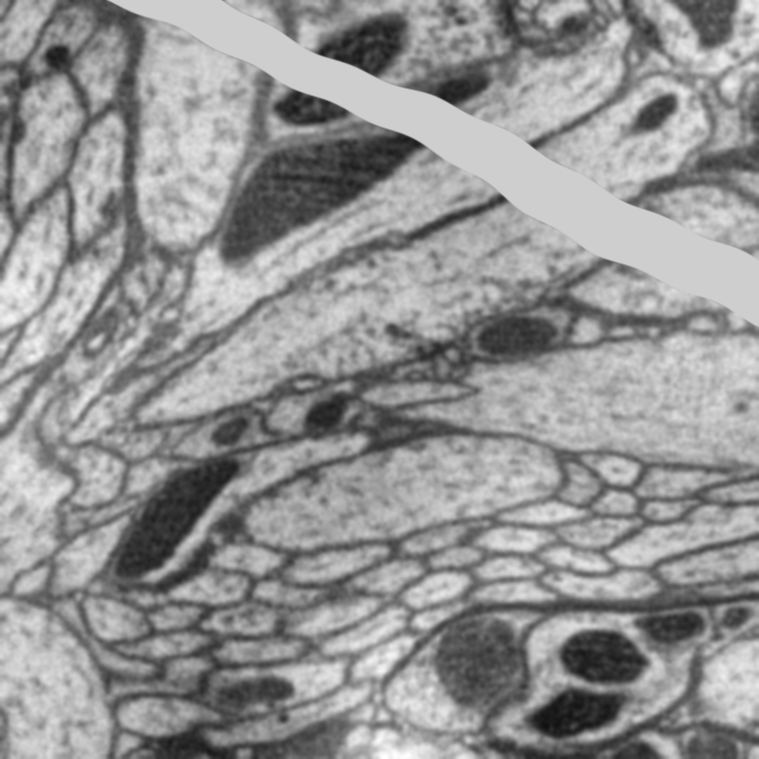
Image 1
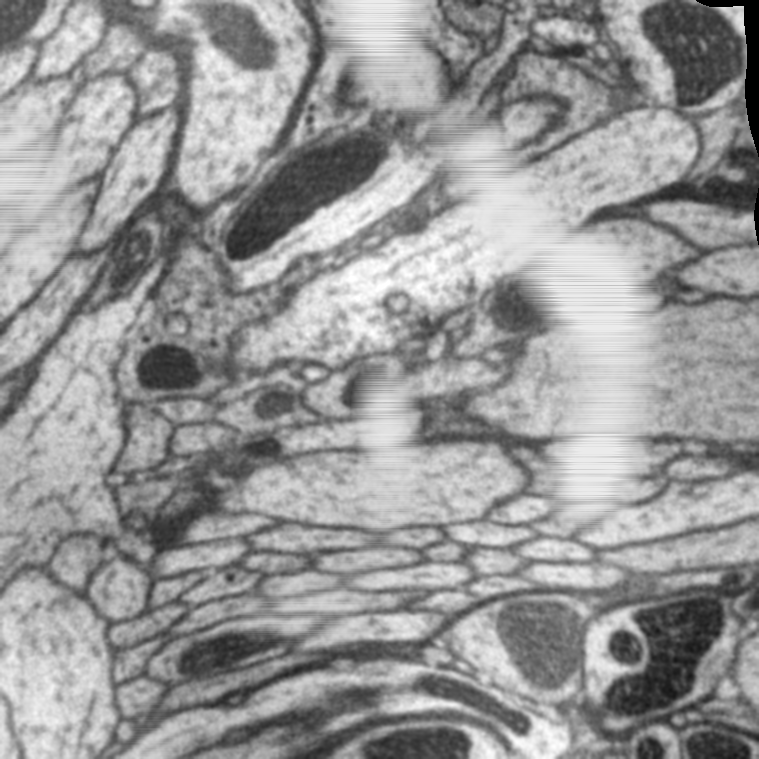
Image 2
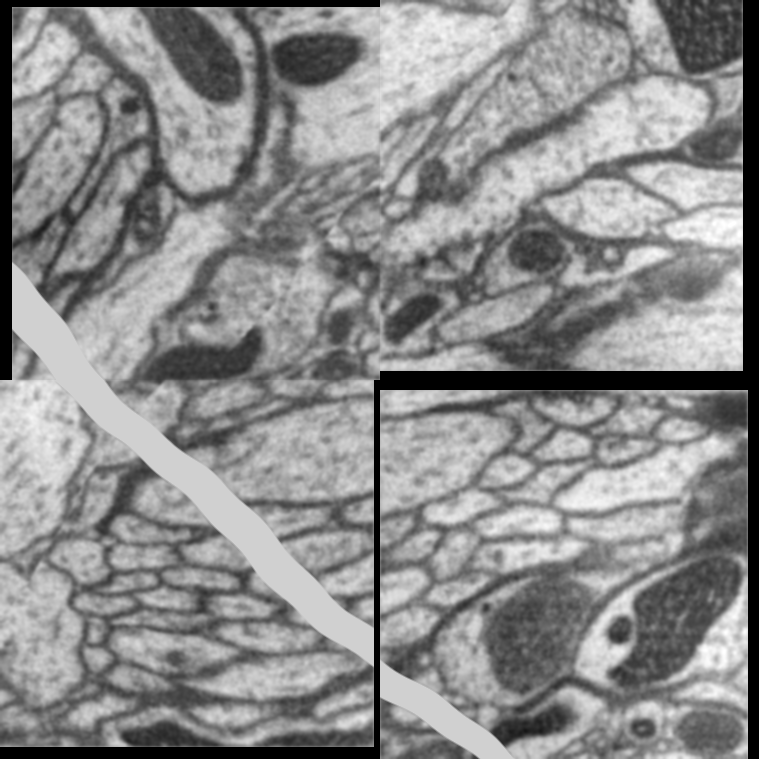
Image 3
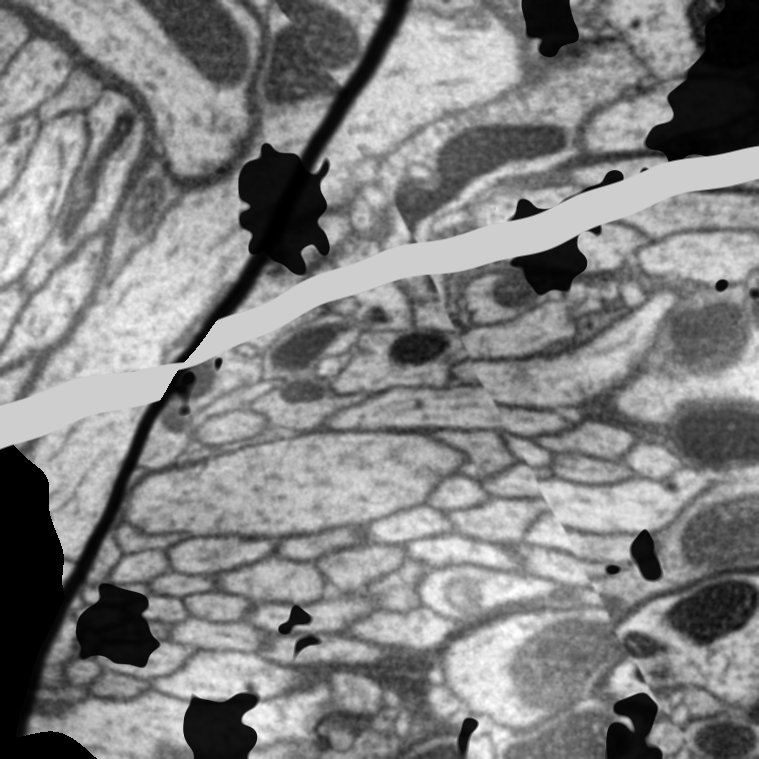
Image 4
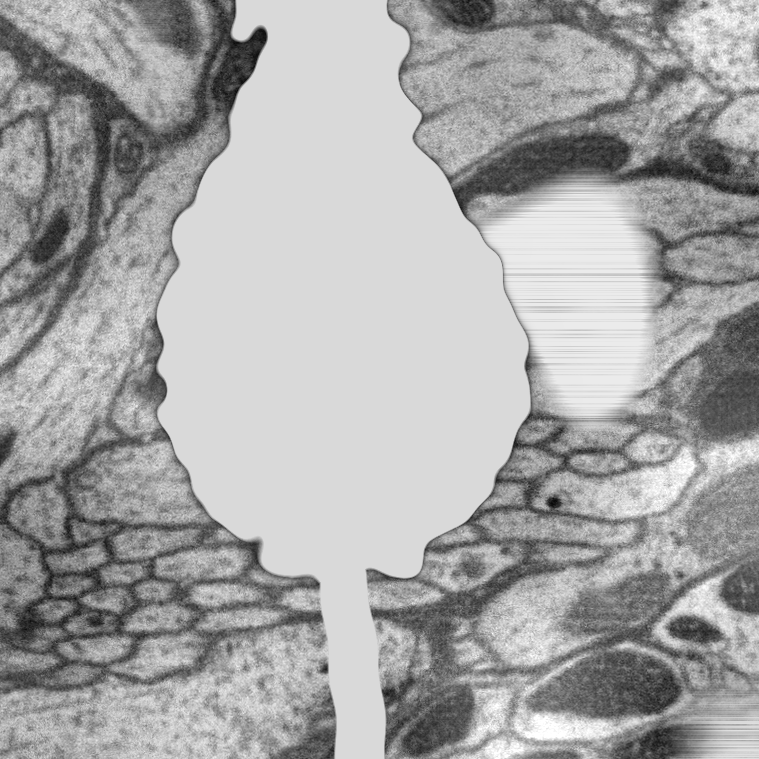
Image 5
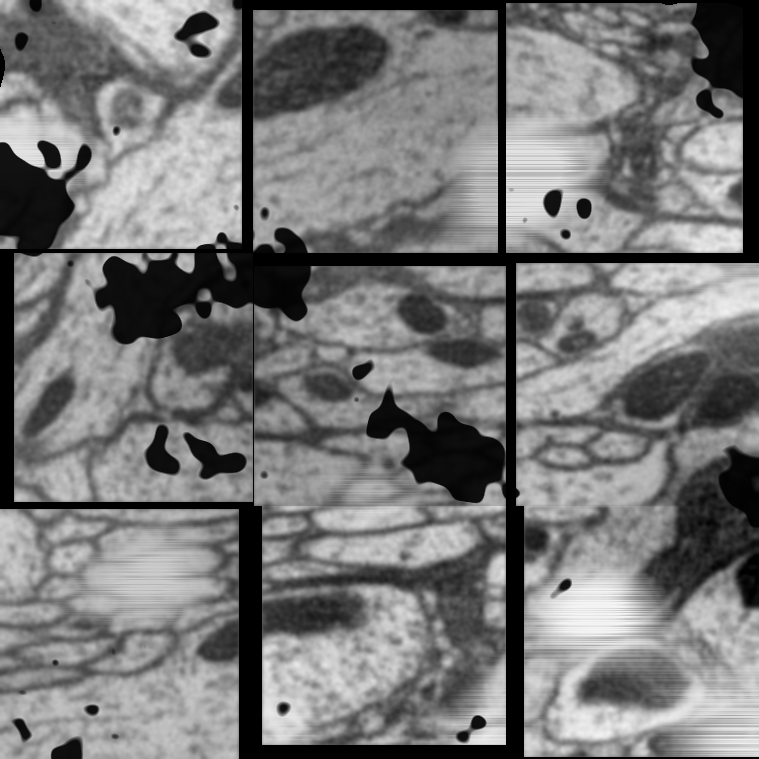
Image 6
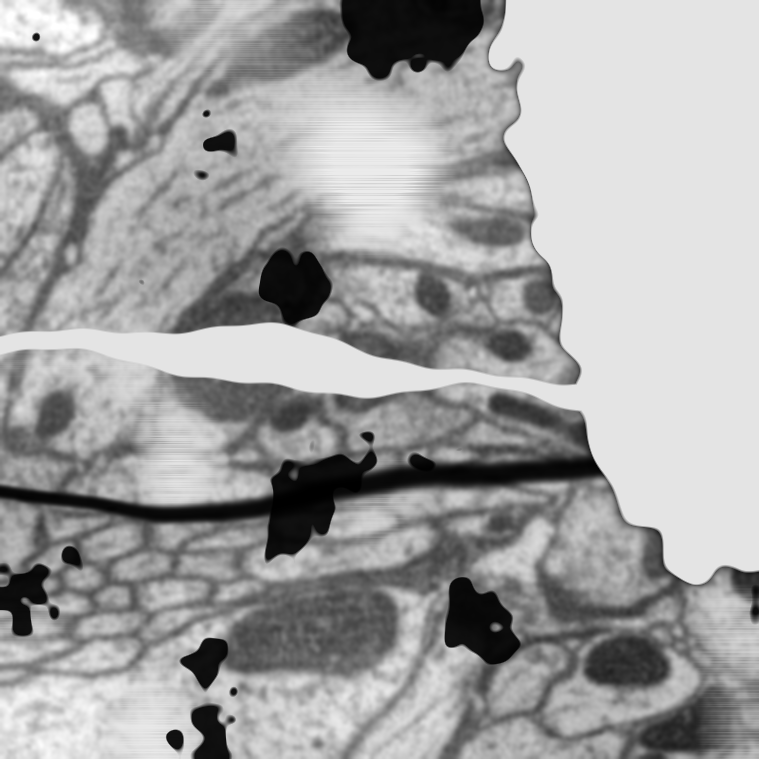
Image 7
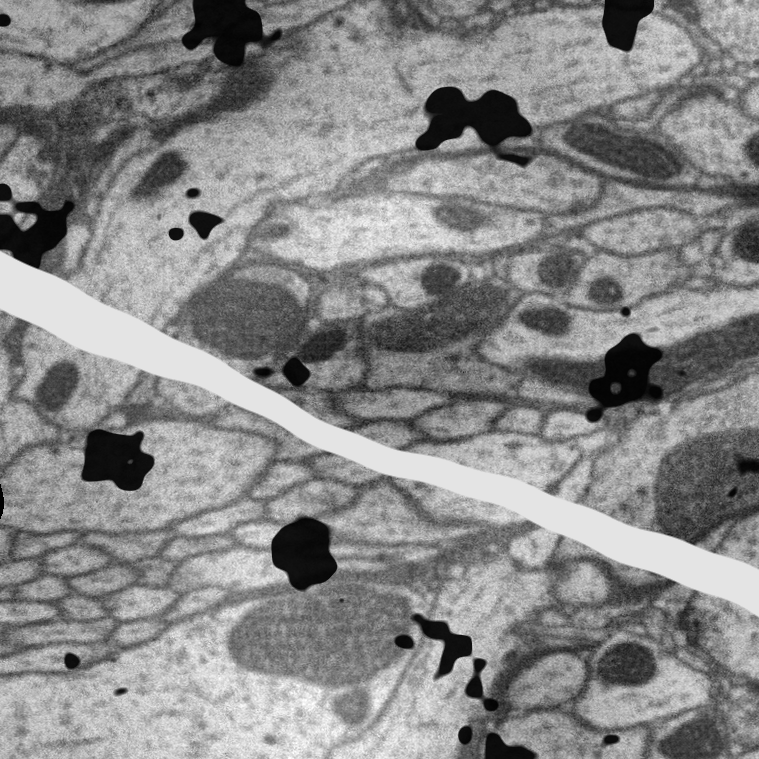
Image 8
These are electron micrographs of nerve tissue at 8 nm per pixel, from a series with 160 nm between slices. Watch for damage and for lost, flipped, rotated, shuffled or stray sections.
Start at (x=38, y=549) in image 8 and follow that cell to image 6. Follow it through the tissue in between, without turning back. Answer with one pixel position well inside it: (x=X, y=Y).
(x=71, y=527)

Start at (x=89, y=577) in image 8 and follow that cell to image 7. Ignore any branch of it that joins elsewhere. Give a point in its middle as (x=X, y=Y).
(x=145, y=565)

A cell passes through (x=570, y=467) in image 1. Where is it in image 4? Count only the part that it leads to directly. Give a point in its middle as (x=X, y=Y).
(x=487, y=452)

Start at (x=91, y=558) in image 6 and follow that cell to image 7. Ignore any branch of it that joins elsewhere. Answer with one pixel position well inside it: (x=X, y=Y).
(x=54, y=558)

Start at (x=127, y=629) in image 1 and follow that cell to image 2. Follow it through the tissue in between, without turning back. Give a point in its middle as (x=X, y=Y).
(x=122, y=589)

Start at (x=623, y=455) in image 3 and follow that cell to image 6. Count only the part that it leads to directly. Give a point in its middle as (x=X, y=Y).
(x=564, y=456)

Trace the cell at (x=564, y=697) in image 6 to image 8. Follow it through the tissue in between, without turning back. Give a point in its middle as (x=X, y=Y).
(x=633, y=681)

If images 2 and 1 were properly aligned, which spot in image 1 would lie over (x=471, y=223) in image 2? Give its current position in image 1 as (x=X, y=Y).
(x=444, y=259)

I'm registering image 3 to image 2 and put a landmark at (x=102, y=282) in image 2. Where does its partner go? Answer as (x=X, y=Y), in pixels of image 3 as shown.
(x=105, y=280)

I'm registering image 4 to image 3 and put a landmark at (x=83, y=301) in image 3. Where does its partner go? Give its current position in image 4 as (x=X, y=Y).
(x=80, y=324)

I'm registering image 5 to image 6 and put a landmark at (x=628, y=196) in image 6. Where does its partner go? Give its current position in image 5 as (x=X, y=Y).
(x=686, y=175)

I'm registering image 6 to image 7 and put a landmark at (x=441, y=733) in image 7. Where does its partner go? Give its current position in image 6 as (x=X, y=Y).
(x=462, y=709)

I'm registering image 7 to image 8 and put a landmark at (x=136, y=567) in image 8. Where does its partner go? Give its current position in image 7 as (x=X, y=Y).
(x=142, y=553)

